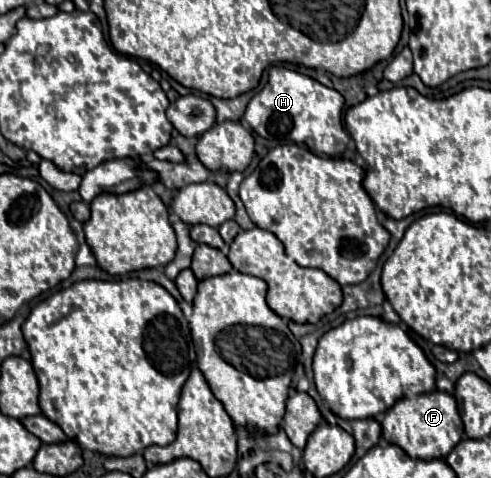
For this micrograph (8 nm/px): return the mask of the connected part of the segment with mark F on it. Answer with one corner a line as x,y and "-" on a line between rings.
444,391
418,395
412,399
400,399
384,415
382,437
388,443
402,447
412,459
444,459
464,437
464,427
456,407
456,399

